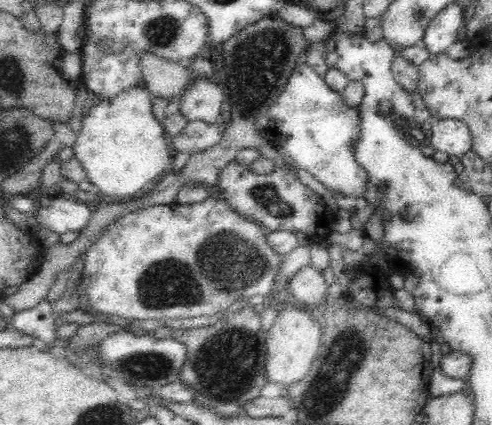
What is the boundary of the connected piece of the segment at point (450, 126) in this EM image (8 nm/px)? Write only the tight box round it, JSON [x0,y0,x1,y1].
[424,119,473,157]

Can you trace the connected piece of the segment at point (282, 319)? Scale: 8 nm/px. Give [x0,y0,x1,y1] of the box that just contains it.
[266,300,321,390]

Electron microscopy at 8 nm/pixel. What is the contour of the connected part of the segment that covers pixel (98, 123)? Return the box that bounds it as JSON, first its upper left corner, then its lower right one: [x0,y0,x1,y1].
[72,84,173,199]

